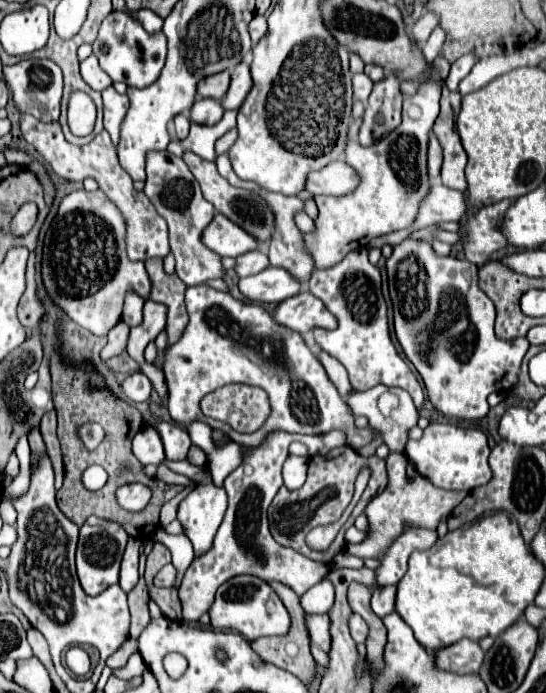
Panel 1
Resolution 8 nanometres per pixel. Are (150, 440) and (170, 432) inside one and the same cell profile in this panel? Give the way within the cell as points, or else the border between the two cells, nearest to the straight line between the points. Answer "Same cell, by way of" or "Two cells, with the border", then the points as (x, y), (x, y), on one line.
Two cells, with the border (152, 425), (152, 427), (155, 427), (159, 431), (159, 434), (163, 439), (163, 446), (165, 447), (166, 459)

